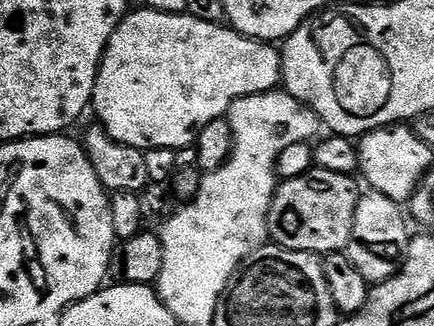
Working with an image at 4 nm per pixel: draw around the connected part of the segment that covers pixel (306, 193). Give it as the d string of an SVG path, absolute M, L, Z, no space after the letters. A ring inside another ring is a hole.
M315 167L306 175L298 175L289 181L281 180L268 208L269 238L283 249L306 251L317 255L347 250L354 227L354 211L362 196L362 185L360 189L359 184L361 185L361 182L351 173L338 175L338 171L326 171Z

